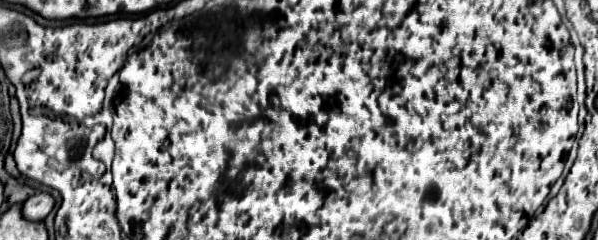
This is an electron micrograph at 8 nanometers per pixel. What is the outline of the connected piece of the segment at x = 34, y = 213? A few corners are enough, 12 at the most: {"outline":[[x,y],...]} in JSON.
{"outline":[[37,193],[23,203],[29,221],[43,221],[55,205],[49,193]]}

